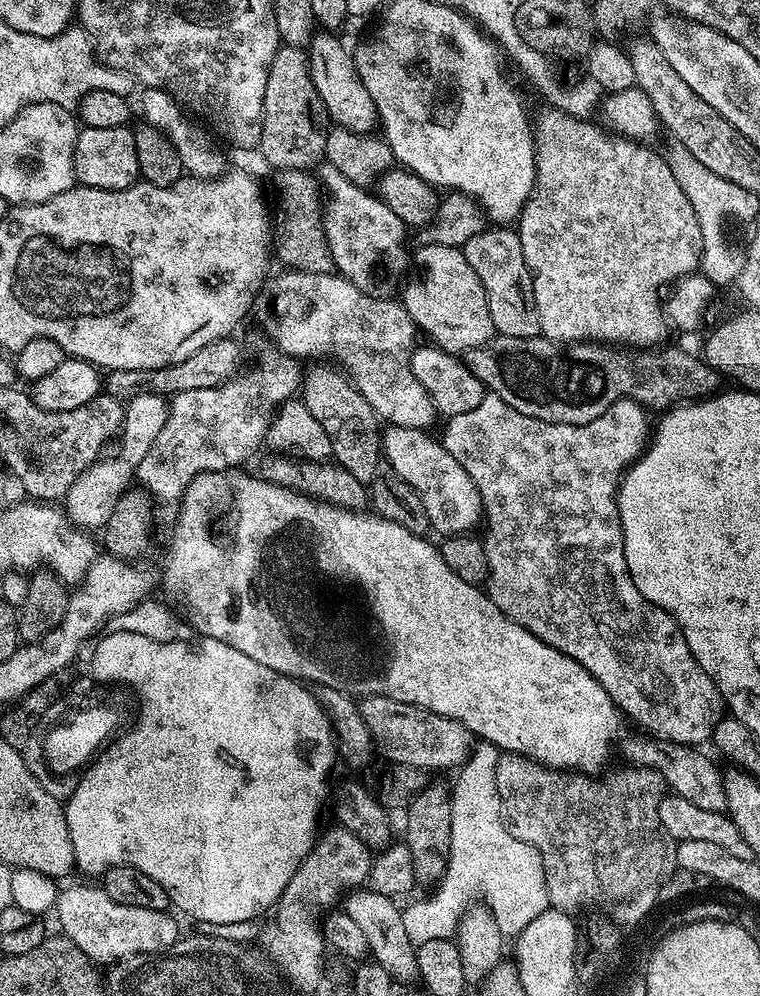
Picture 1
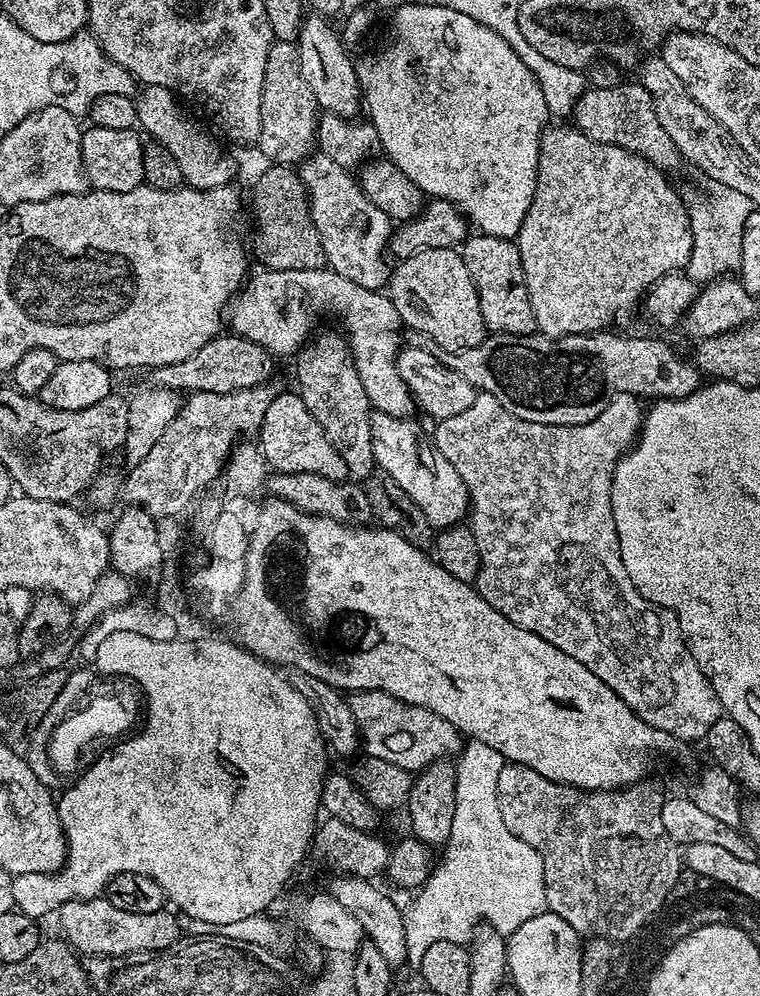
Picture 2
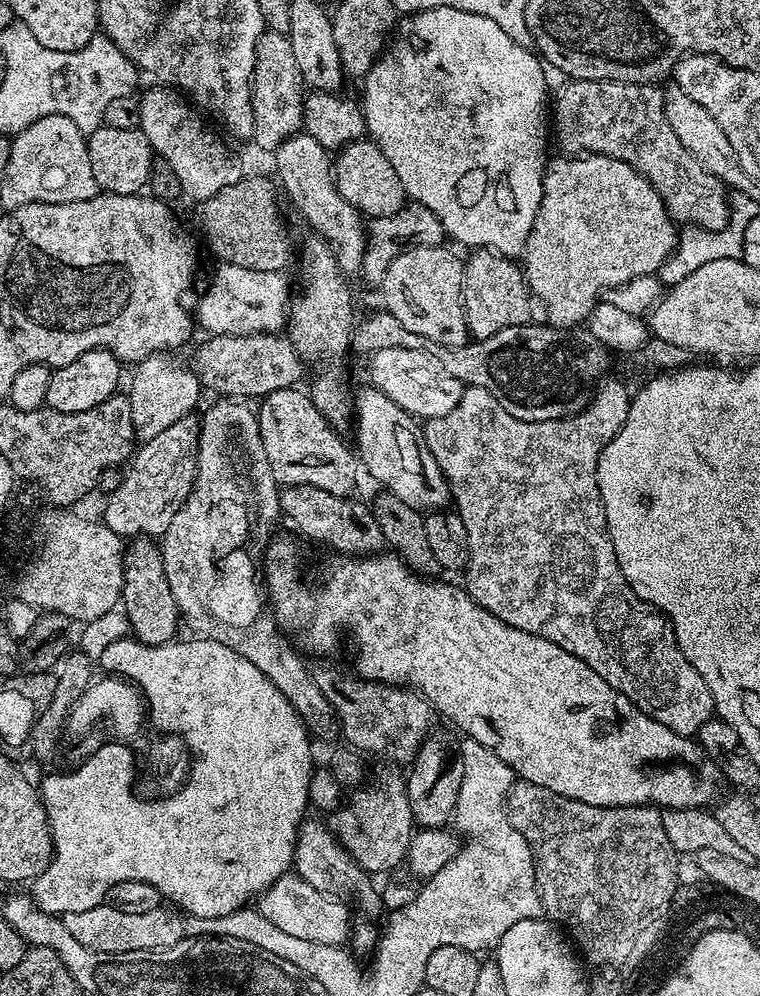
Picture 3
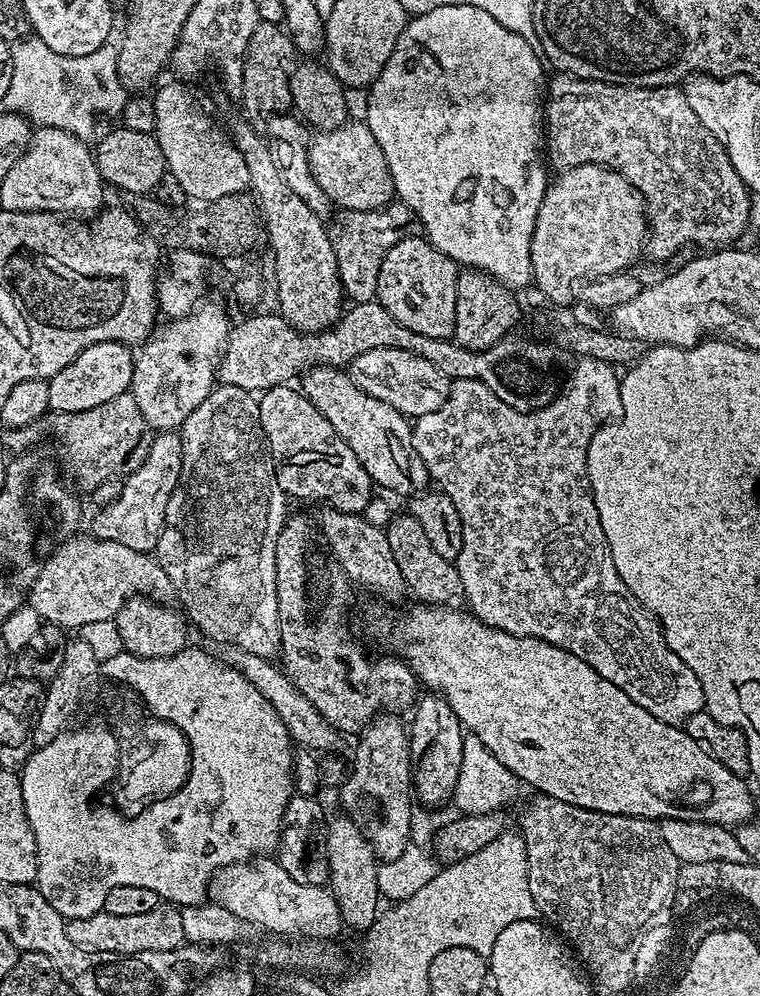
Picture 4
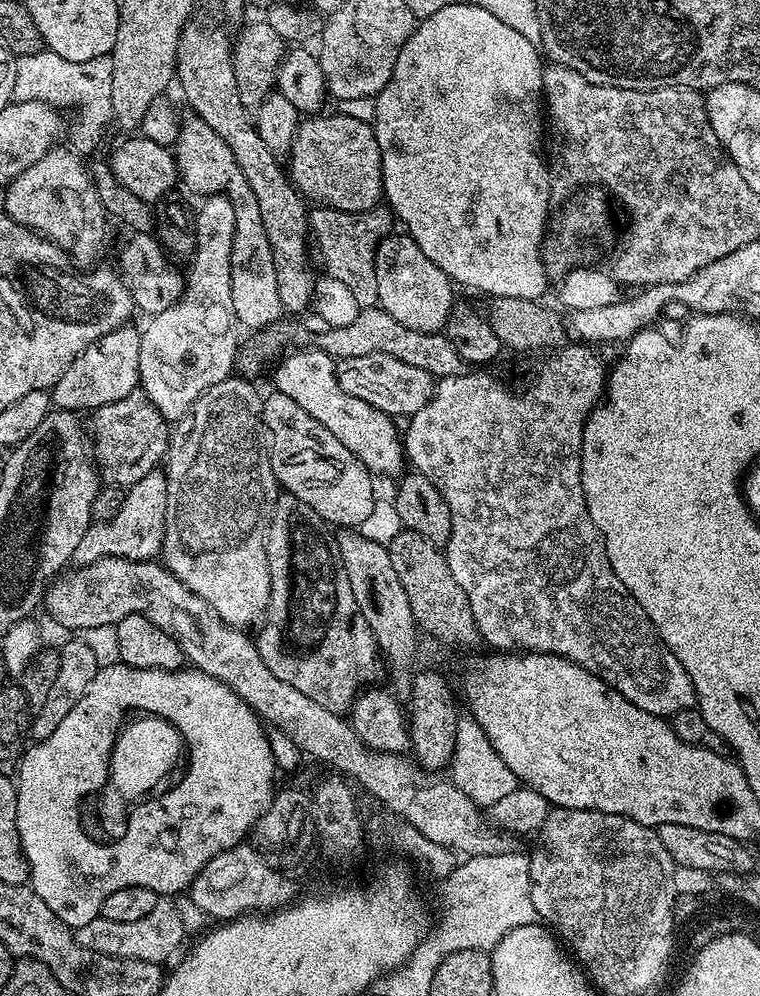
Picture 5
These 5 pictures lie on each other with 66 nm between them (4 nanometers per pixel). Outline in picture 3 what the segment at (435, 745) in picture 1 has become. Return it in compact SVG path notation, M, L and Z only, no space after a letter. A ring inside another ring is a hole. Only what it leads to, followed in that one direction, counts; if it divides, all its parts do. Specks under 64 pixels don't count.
M328 666L315 673L316 684L334 706L340 720L343 739L361 753L377 752L380 756L393 756L403 766L411 765L424 739L433 731L434 709L419 692L394 684L379 684L361 680L355 674L343 676L339 667Z

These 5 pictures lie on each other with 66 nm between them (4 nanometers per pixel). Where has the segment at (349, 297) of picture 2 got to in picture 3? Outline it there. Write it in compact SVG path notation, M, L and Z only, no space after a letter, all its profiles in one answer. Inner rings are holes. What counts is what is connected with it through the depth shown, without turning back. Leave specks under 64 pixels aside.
M223 261L215 266L217 268L206 292L198 300L196 312L194 308L195 321L206 330L205 333L241 336L250 333L279 333L285 327L292 294L285 271L258 272Z

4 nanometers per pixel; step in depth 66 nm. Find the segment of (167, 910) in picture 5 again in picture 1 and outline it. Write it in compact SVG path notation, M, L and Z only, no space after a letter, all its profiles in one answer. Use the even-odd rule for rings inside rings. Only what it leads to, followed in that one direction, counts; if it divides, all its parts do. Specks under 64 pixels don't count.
M76 884L73 888L59 889L54 905L54 913L60 919L59 931L92 959L92 963L97 966L111 966L118 960L125 960L131 956L154 956L168 951L176 945L176 941L181 939L182 931L176 925L177 917L168 912L159 912L158 910L142 910L138 906L126 906L114 902L110 894L106 894L103 887L96 886L91 888L88 884Z

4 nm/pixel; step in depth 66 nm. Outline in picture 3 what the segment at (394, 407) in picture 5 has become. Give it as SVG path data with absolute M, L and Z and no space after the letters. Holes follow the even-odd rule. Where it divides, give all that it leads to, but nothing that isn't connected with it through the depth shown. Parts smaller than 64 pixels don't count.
M391 348L390 350L378 350L371 353L368 364L368 372L372 375L371 387L377 388L390 402L394 402L403 412L427 422L434 418L442 418L458 406L458 402L464 396L465 385L460 383L454 374L442 370L430 354L422 350L402 350Z

